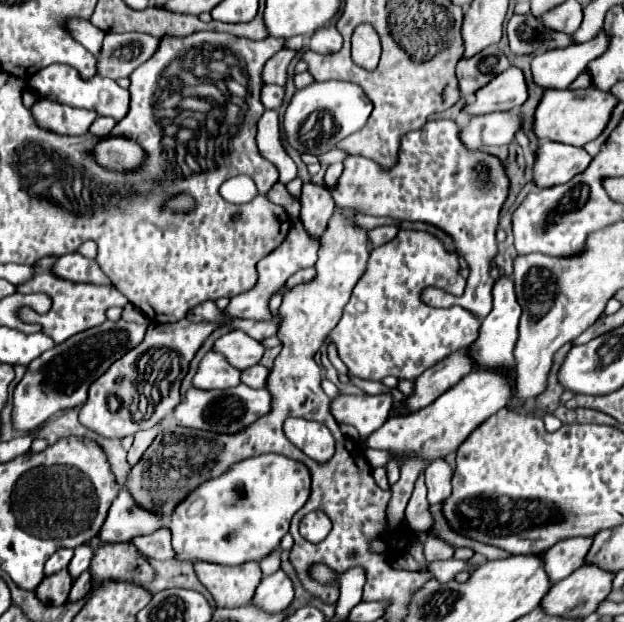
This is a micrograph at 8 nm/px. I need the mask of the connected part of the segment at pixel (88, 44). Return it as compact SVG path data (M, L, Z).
M71 18L65 22L65 30L73 40L77 40L81 46L85 46L93 56L99 56L99 46L103 42L105 34L95 28L89 20L81 18Z

